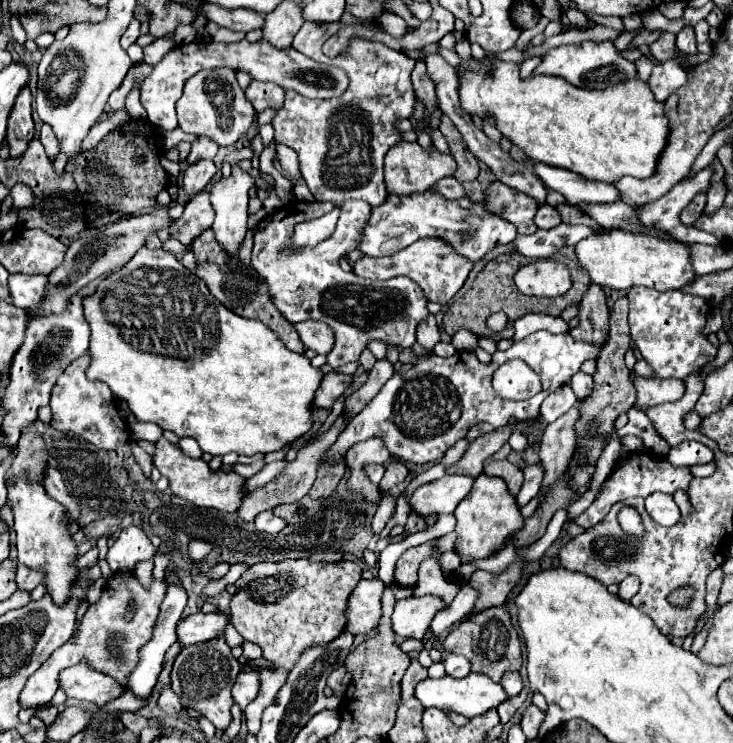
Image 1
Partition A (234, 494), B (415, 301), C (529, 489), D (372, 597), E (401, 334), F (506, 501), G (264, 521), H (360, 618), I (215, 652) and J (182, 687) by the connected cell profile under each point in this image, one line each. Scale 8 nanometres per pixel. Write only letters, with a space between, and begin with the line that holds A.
A
B E
C
D H
F
G
I J

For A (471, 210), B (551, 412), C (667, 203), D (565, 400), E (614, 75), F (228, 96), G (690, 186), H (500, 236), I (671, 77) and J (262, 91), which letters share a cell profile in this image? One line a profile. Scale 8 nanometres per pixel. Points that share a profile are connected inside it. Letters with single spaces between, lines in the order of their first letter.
A H
B D
C G
E
F
I
J

